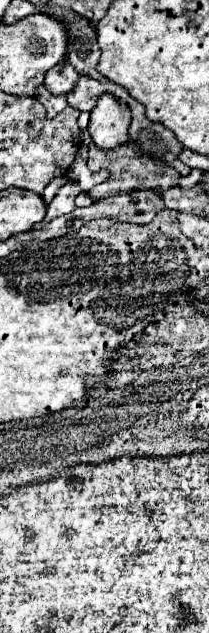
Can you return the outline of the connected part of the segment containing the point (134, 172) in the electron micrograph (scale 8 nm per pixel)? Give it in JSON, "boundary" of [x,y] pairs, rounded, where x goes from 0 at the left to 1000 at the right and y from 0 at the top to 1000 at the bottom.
{"boundary":[[[435,229],[426,232],[426,251],[416,261],[435,270],[474,270],[474,267],[512,267],[531,273],[531,283],[445,295],[426,302],[426,308],[474,318],[531,308],[579,308],[579,305],[627,305],[656,295],[665,299],[713,299],[713,302],[751,302],[751,305],[789,305],[818,295],[847,295],[856,286],[856,273],[789,258],[722,258],[713,248],[675,248],[665,239],[646,239],[636,229],[598,229],[598,232],[560,232],[550,239],[483,239],[474,232]]]}

